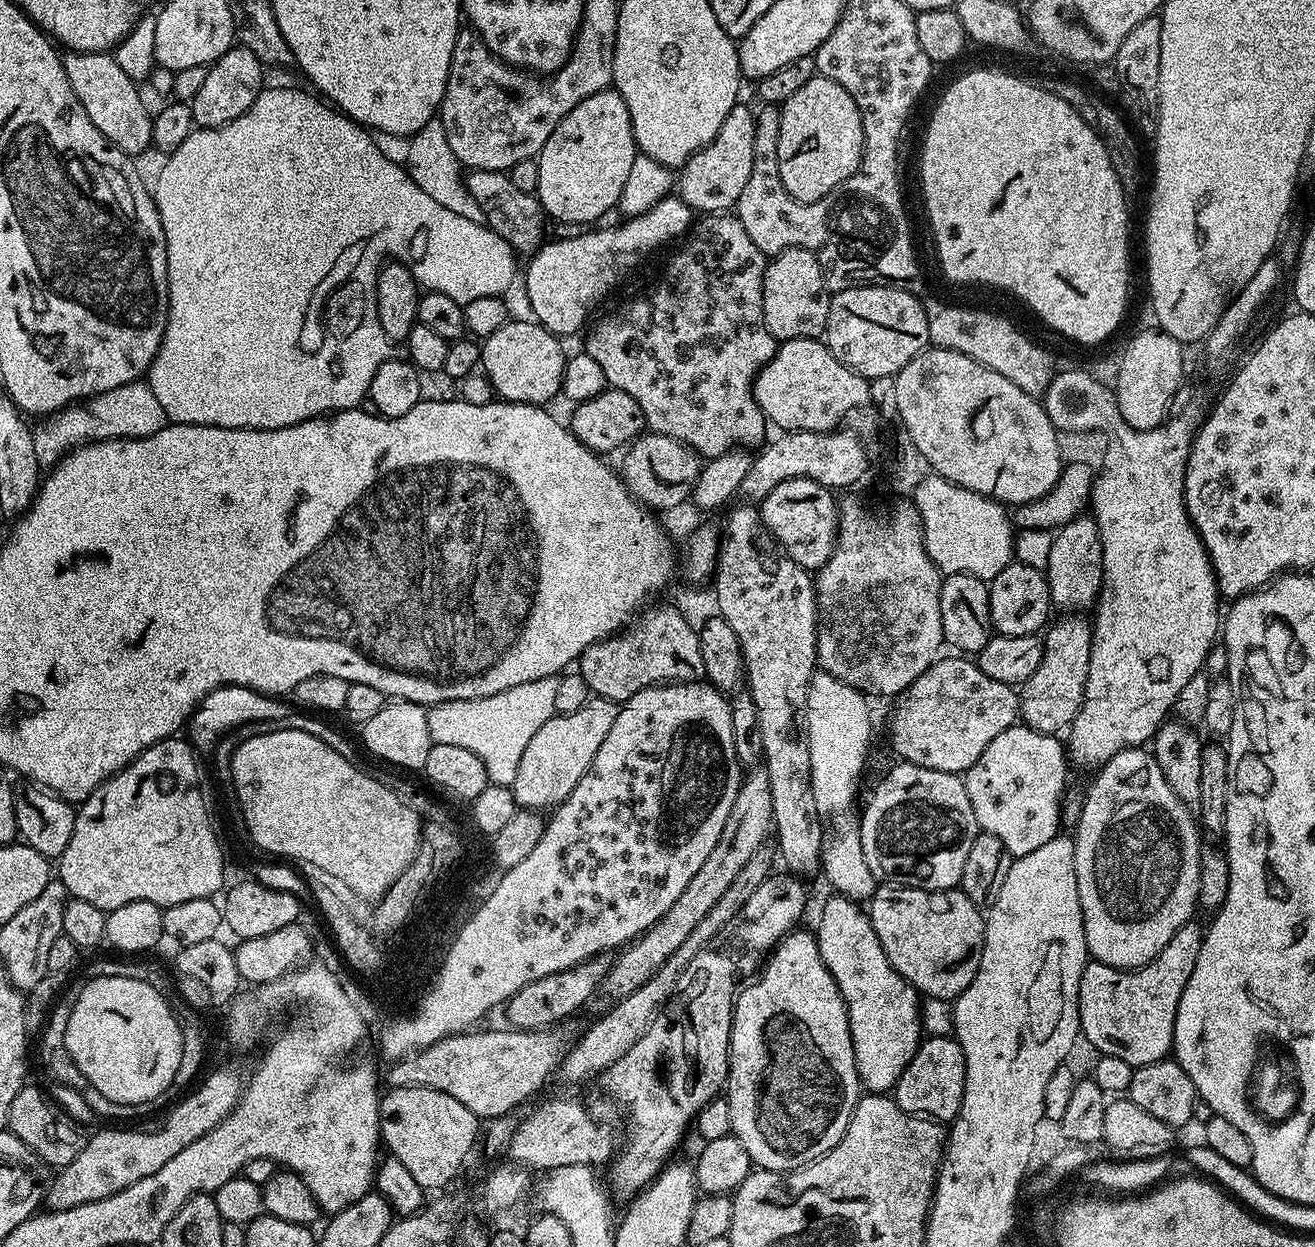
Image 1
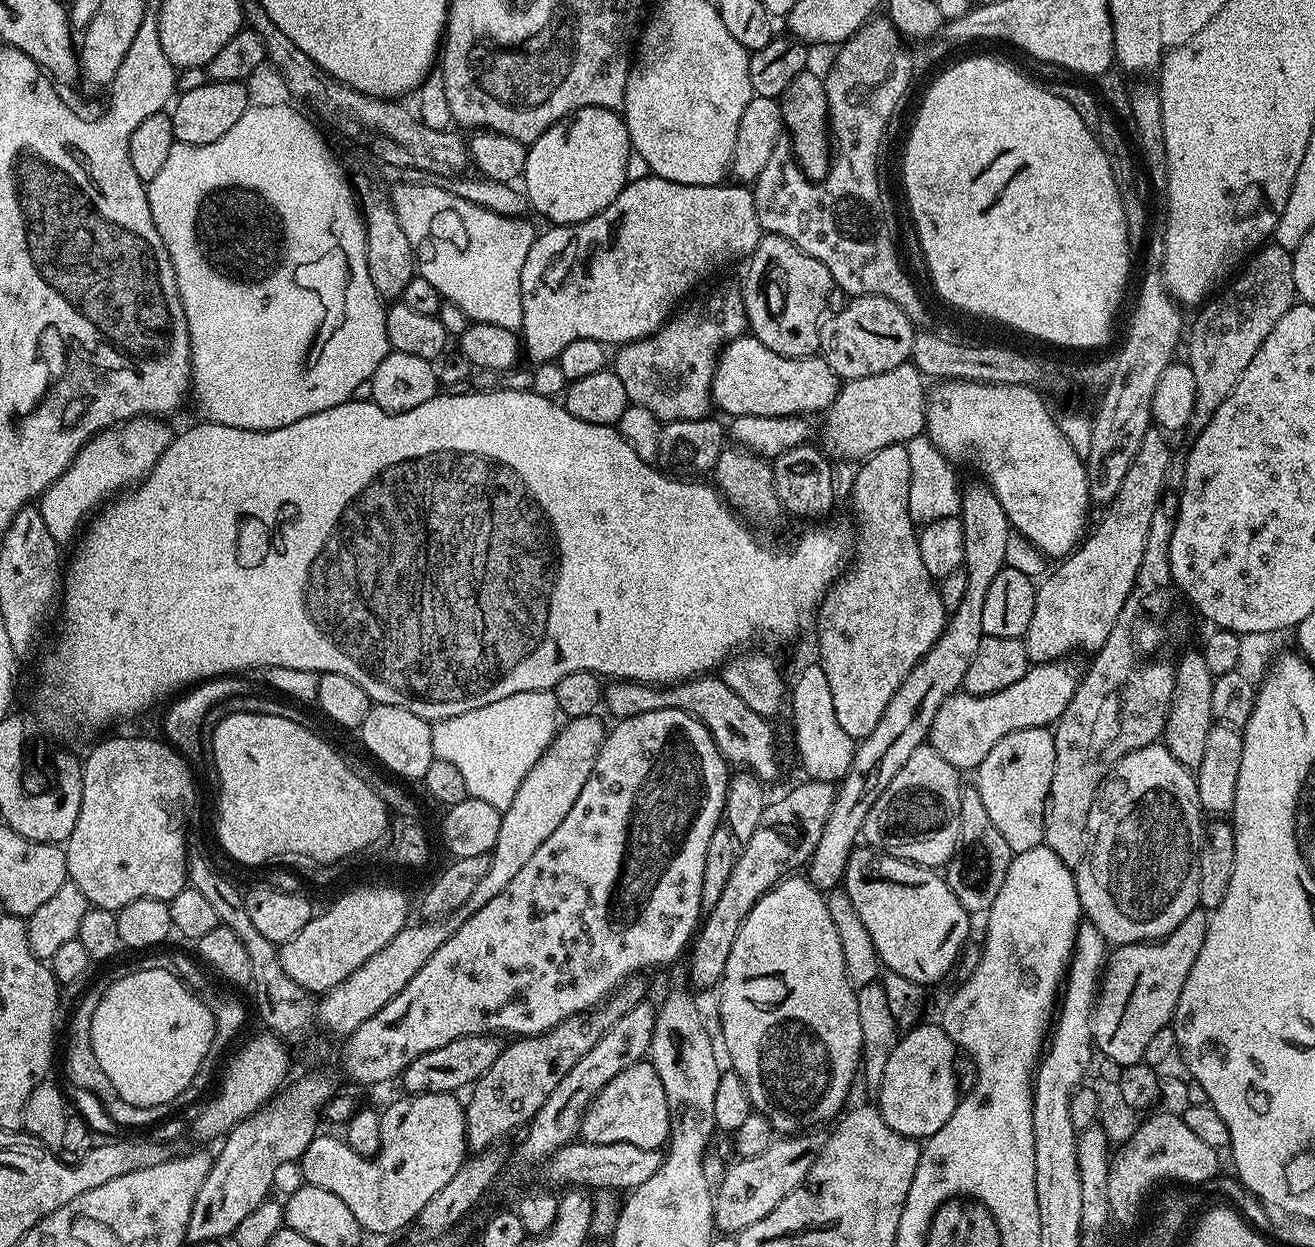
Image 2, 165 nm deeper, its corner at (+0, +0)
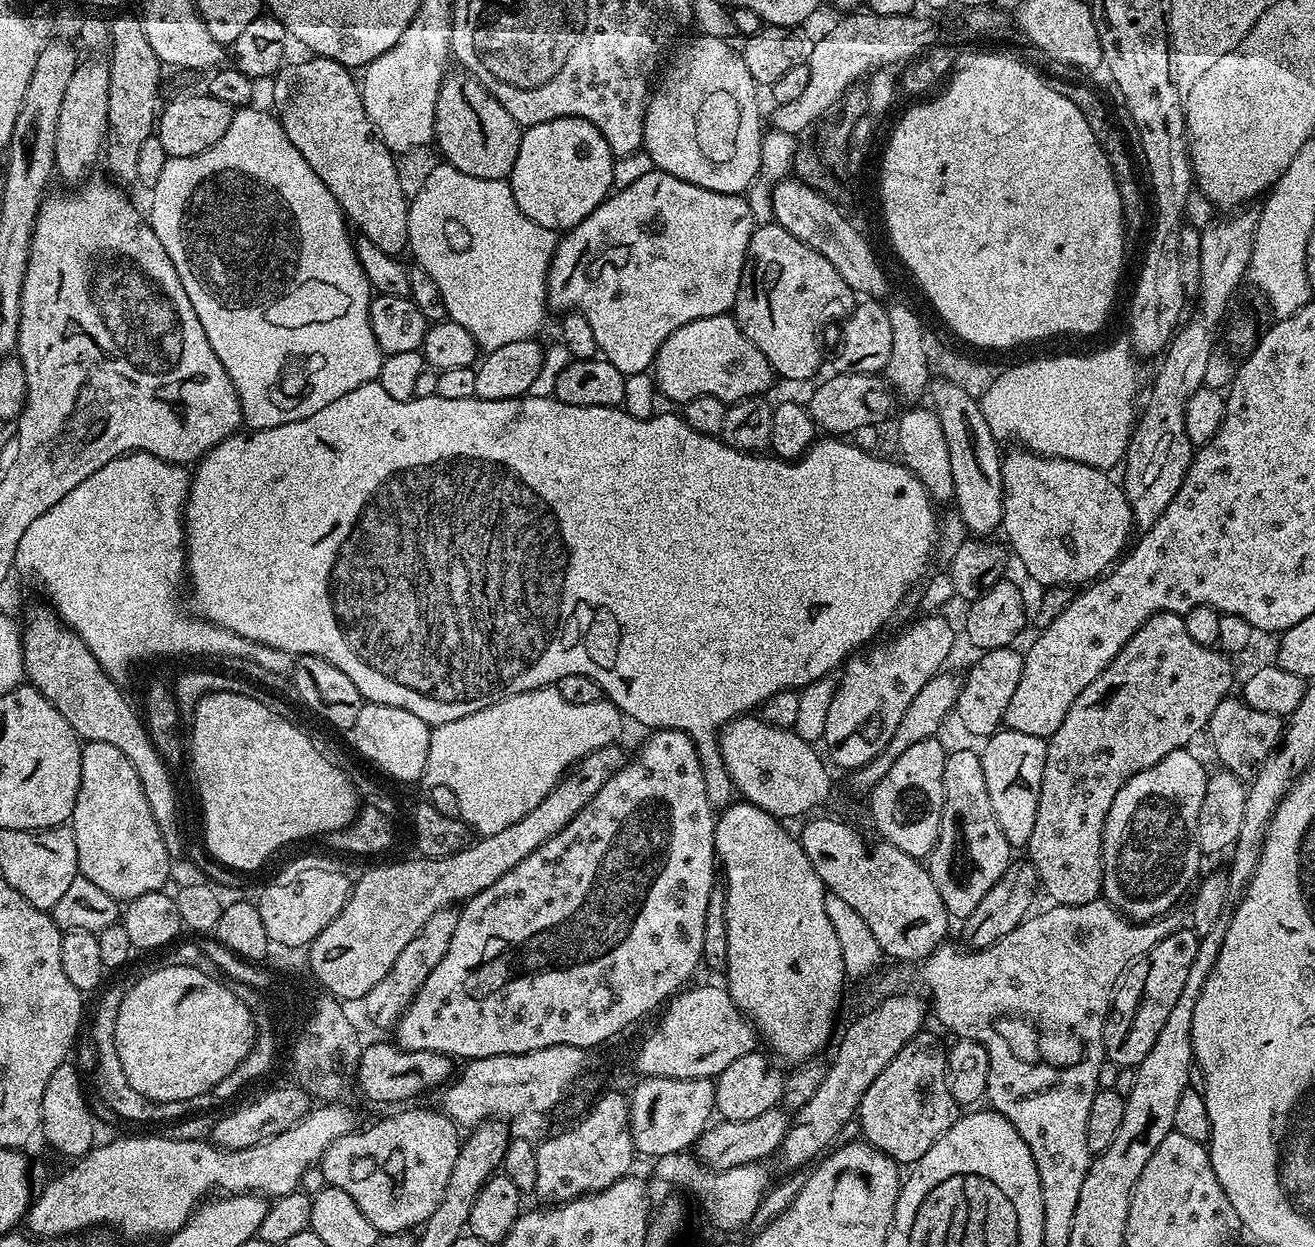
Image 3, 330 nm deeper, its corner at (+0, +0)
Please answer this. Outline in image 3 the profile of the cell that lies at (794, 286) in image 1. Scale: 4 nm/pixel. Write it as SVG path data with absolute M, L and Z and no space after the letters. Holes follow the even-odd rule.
M771 222L769 224L761 224L752 233L752 241L748 247L748 258L744 265L744 277L740 280L740 289L736 295L734 305L734 319L739 324L740 329L746 334L746 338L750 338L750 342L754 342L754 346L758 346L758 350L762 350L762 354L766 358L766 362L770 362L773 373L777 377L785 376L788 380L808 380L820 368L820 327L827 320L843 318L852 311L854 307L854 294L850 290L850 286L846 286L846 282L842 282L842 274L838 274L838 270L834 270L834 266L830 266L830 262L826 262L826 258L822 258L822 254L815 252L810 246L806 246L802 242L798 242L798 238L794 238L794 234L790 234L781 226L781 224Z

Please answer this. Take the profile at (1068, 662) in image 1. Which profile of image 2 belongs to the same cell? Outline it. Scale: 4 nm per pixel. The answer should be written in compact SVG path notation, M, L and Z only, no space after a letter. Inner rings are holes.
M1149 430L1144 435L1142 446L1138 446L1138 454L1134 454L1130 462L1130 470L1126 470L1126 478L1122 478L1122 486L1118 486L1118 494L1114 494L1112 501L1103 509L1104 517L1097 522L1096 529L1094 524L1076 551L1063 557L1057 563L1060 565L1044 581L1039 581L1034 598L1034 618L1030 618L1030 626L1022 637L1026 654L1033 665L1064 660L1067 652L1075 648L1085 648L1088 654L1095 654L1104 645L1106 638L1110 638L1110 630L1114 630L1120 621L1124 604L1128 601L1142 566L1142 554L1150 534L1150 518L1154 518L1154 506L1165 491L1168 467L1174 459L1174 452L1168 449L1163 438L1156 430Z

